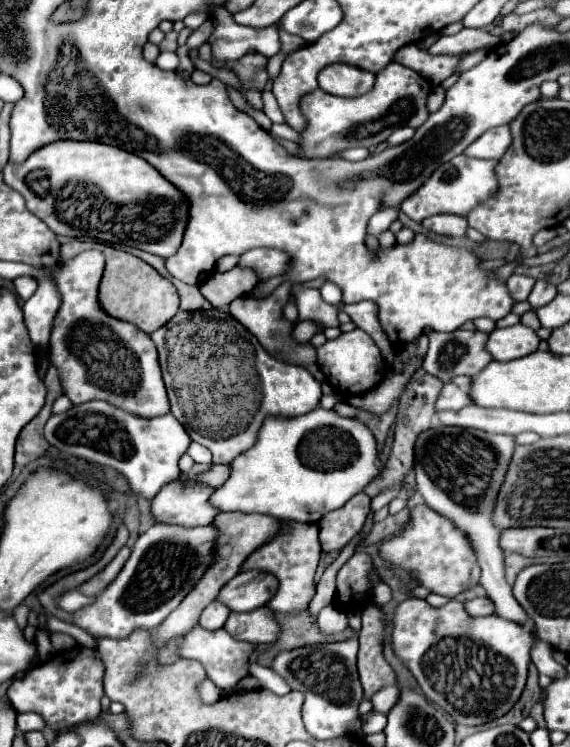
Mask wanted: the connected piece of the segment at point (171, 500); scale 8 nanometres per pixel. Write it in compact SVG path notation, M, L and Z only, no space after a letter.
M180 475L152 499L152 517L158 523L176 523L180 527L210 525L218 513L208 503L212 491L212 487L190 483L190 475Z

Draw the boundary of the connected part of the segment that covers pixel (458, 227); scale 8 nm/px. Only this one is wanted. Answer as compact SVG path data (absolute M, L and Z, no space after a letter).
M436 215L436 217L428 217L422 221L424 229L438 233L438 235L446 235L446 237L466 237L468 231L468 223L464 217L458 215Z

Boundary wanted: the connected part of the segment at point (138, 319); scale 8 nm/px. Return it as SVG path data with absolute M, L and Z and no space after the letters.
M70 241L66 245L62 245L62 255L66 259L78 255L84 249L90 247L98 247L104 257L106 257L106 269L104 269L104 277L100 283L100 305L104 307L104 311L112 317L124 319L134 323L138 329L142 329L144 333L152 333L158 327L162 327L168 319L174 317L174 313L180 307L180 297L176 287L164 279L154 267L150 267L148 263L136 259L134 255L128 255L124 251L116 251L110 249L106 245L96 245L96 243L80 243L80 241Z

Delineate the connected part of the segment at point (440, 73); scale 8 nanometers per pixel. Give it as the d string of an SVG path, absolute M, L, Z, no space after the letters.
M410 43L404 49L398 49L394 61L414 69L416 73L424 75L427 80L430 80L434 87L441 85L444 79L448 79L454 73L454 67L458 65L460 57L434 57L428 51L422 51L418 45Z

